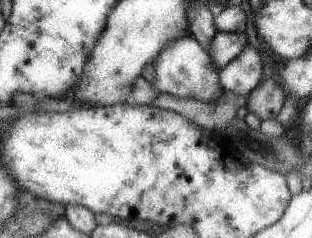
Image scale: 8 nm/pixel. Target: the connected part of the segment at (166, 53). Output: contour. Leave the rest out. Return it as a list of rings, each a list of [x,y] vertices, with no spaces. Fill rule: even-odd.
[[[192,35],[168,44],[154,65],[155,87],[160,92],[185,99],[193,98],[202,102],[216,102],[224,93],[220,82],[220,71],[211,61],[208,51]]]

